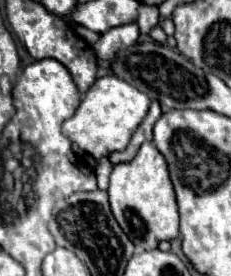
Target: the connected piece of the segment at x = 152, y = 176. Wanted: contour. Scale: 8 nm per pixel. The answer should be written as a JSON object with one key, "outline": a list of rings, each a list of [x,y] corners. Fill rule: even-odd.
{"outline":[[[145,142],[131,162],[113,166],[107,192],[115,220],[137,246],[137,252],[155,250],[161,240],[173,240],[179,236],[175,190],[169,178],[167,162],[153,142]]]}

